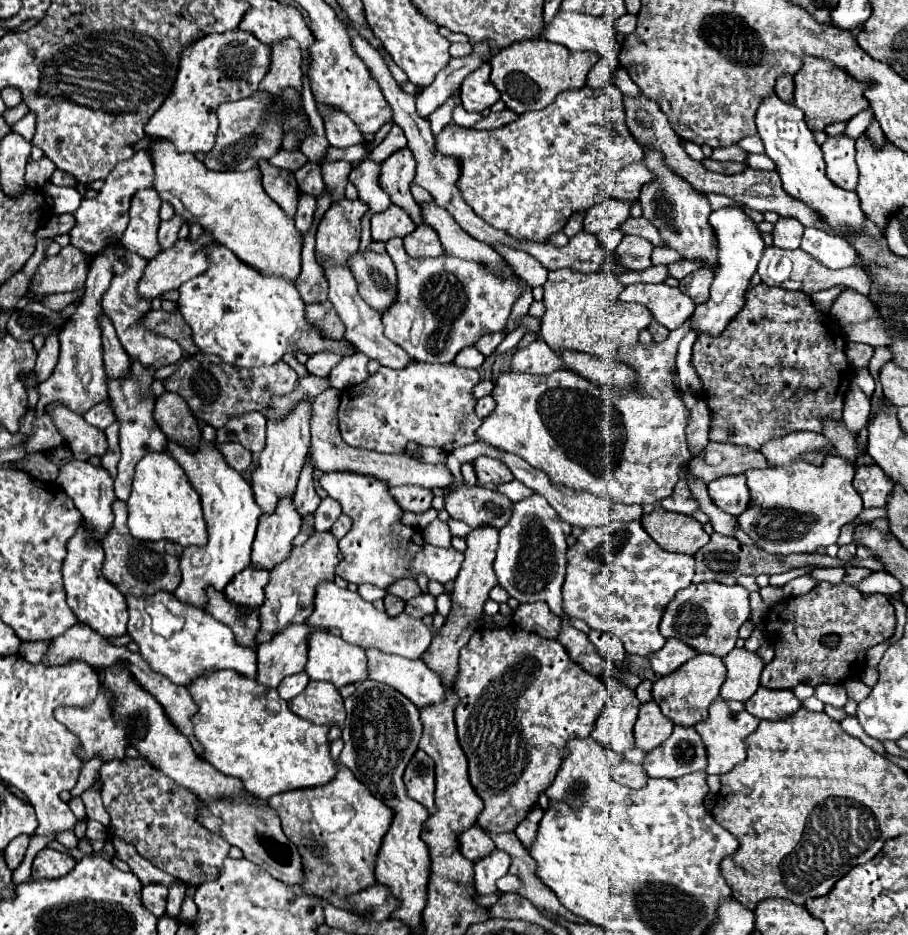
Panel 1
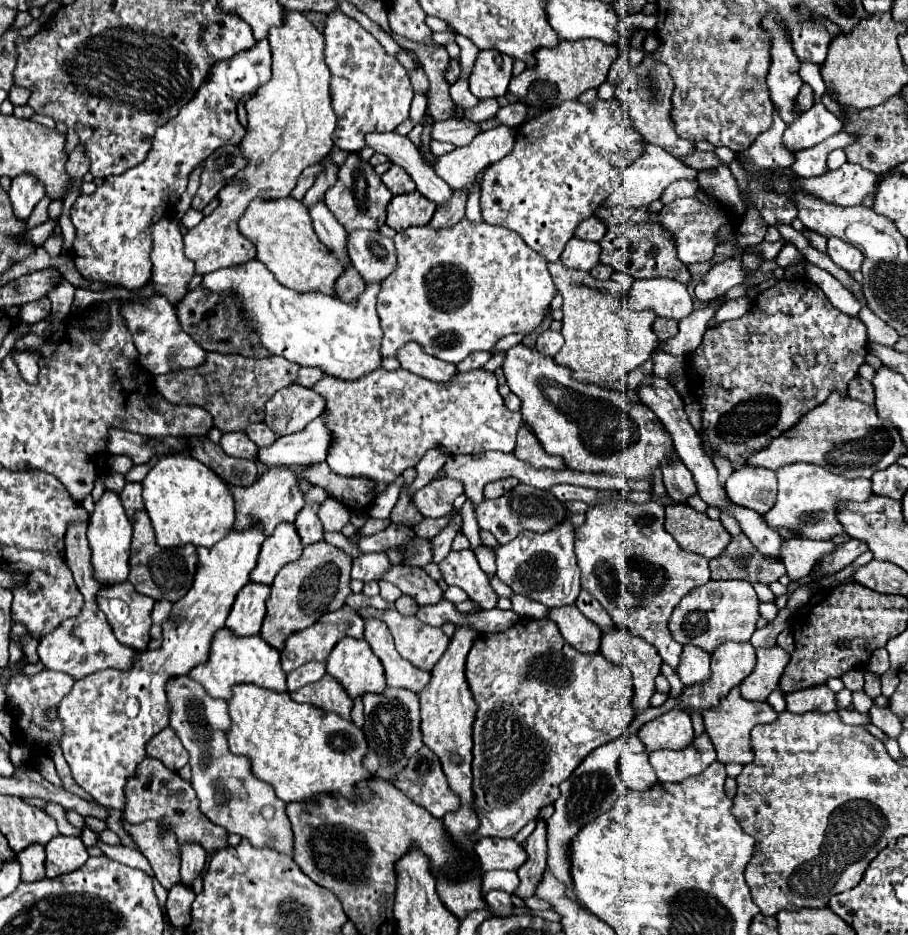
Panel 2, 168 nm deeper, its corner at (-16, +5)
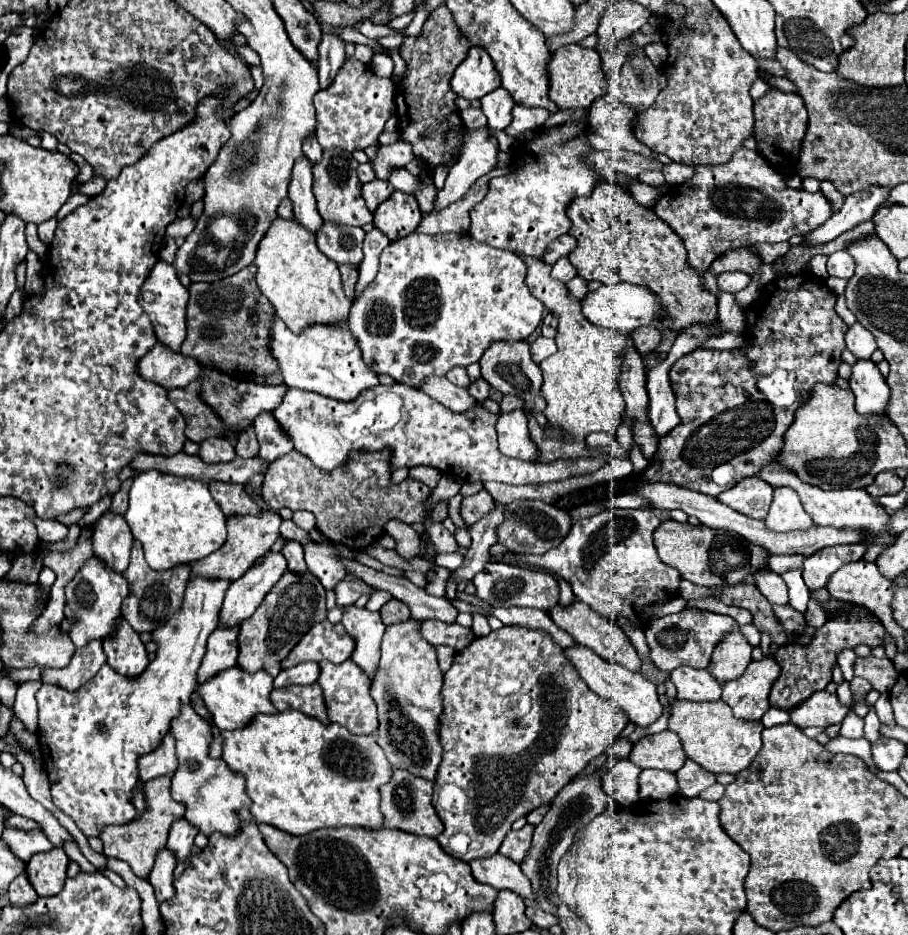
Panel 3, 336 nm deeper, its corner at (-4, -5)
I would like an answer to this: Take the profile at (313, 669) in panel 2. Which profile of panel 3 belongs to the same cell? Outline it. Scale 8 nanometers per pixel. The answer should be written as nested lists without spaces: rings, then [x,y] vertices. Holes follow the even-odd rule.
[[[300,663],[292,669],[282,669],[274,679],[274,687],[290,687],[290,685],[310,685],[318,679],[318,663]]]

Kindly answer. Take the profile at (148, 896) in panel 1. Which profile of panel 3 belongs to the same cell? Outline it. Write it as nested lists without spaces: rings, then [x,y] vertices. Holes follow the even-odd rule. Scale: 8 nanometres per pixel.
[[[162,775],[162,777],[146,781],[142,785],[142,791],[146,797],[146,811],[138,819],[126,823],[126,825],[106,827],[102,833],[104,855],[126,861],[132,867],[132,871],[142,879],[148,879],[156,853],[166,845],[170,825],[184,815],[184,805],[176,803],[170,795],[170,781],[172,781],[172,775]]]

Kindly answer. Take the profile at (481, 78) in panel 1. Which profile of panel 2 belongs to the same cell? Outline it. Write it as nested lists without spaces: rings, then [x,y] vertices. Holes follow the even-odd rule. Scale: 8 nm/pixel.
[[[496,49],[480,51],[470,75],[470,91],[478,99],[500,97],[508,93],[510,79],[512,79],[512,57]]]

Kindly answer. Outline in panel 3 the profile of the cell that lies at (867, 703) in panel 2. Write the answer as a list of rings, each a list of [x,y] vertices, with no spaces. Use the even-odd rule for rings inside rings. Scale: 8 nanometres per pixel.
[[[850,711],[840,727],[840,735],[848,737],[848,739],[860,739],[860,737],[864,737],[862,729],[864,729],[864,721],[854,711]]]

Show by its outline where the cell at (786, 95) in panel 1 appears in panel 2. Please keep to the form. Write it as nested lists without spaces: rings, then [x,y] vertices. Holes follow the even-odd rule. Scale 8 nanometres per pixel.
[[[804,83],[802,89],[800,89],[800,93],[798,93],[798,109],[800,109],[800,111],[806,111],[806,109],[810,109],[812,105],[814,105],[812,87],[810,87],[808,83]]]

